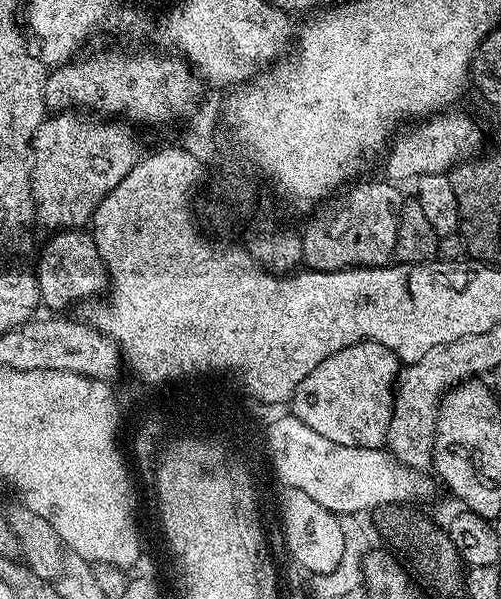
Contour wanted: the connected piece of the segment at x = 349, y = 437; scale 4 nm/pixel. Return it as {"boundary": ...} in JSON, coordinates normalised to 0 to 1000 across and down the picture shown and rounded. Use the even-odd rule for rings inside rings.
{"boundary":[[[711,569],[705,576],[685,579],[685,586],[669,586],[605,639],[597,639],[581,664],[583,694],[595,696],[621,720],[637,720],[649,733],[687,743],[715,743],[727,750],[750,750],[770,741],[768,728],[784,691],[784,659],[792,639],[796,604],[778,583],[747,569]]]}

